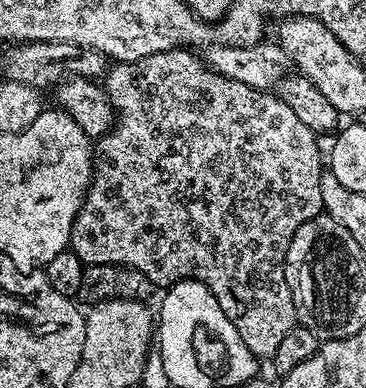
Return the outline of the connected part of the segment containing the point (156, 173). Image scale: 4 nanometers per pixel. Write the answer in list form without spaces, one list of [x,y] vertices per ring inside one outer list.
[[[175,48],[174,50],[166,50],[158,54],[150,54],[141,60],[131,62],[116,62],[105,71],[102,77],[102,87],[108,100],[112,103],[112,111],[116,114],[116,123],[102,137],[99,137],[94,144],[94,175],[92,184],[88,191],[84,194],[84,205],[80,207],[80,212],[76,215],[76,221],[72,227],[72,239],[70,241],[70,250],[74,254],[78,254],[81,262],[87,266],[89,264],[125,264],[134,270],[138,270],[142,274],[146,274],[146,278],[150,278],[150,282],[154,286],[171,286],[179,282],[179,280],[197,280],[202,282],[214,294],[214,298],[218,298],[218,306],[222,310],[222,314],[226,314],[226,318],[230,318],[230,322],[234,322],[234,330],[238,330],[238,338],[242,338],[242,342],[246,342],[246,350],[250,350],[250,354],[254,354],[258,358],[271,358],[274,350],[278,350],[278,345],[282,343],[282,337],[292,328],[297,327],[296,307],[294,306],[294,298],[288,289],[286,282],[286,274],[284,273],[284,263],[286,262],[286,254],[290,250],[290,242],[294,238],[294,234],[298,230],[298,226],[302,226],[306,222],[310,222],[310,218],[321,215],[324,203],[322,202],[322,186],[320,185],[320,174],[322,165],[320,165],[320,144],[316,133],[310,130],[310,126],[305,126],[298,117],[290,111],[290,106],[286,106],[286,102],[282,102],[279,96],[271,91],[263,92],[257,88],[245,86],[242,82],[234,82],[234,78],[226,78],[222,74],[218,74],[214,69],[208,67],[199,55],[195,56],[195,51],[188,48]]]

